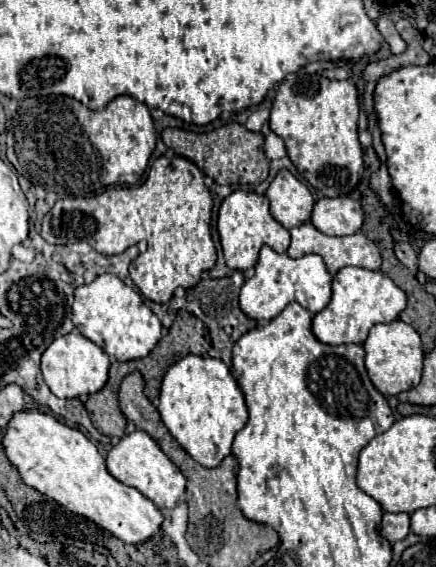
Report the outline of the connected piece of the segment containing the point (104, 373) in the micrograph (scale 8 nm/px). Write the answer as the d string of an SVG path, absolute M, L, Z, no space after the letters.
M77 330L57 338L41 356L41 372L57 398L81 398L99 392L109 378L109 356Z

